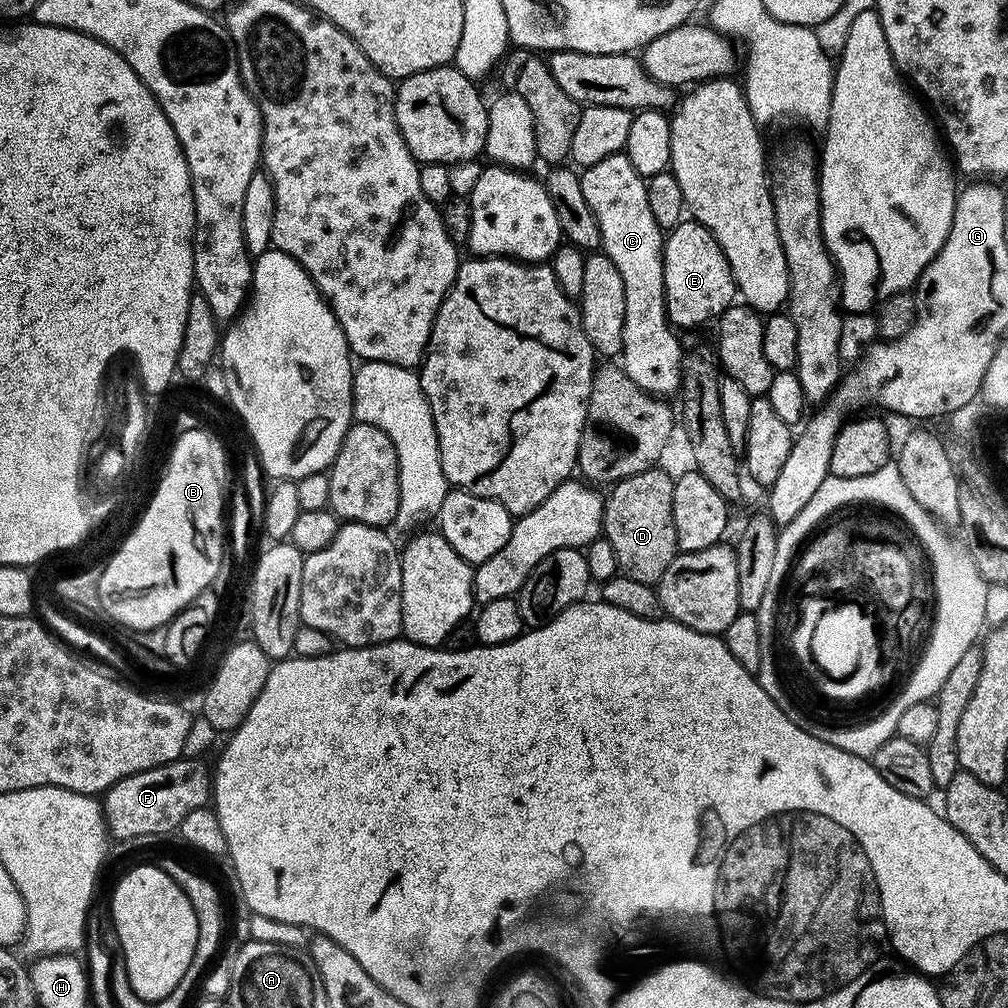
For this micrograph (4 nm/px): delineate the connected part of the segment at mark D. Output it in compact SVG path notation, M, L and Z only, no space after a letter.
M659 466L647 468L624 480L617 480L611 485L612 493L607 493L604 501L604 522L602 536L614 546L614 558L618 558L618 569L623 575L634 578L634 582L646 582L659 585L666 566L674 562L678 555L676 531L674 530L674 480Z

